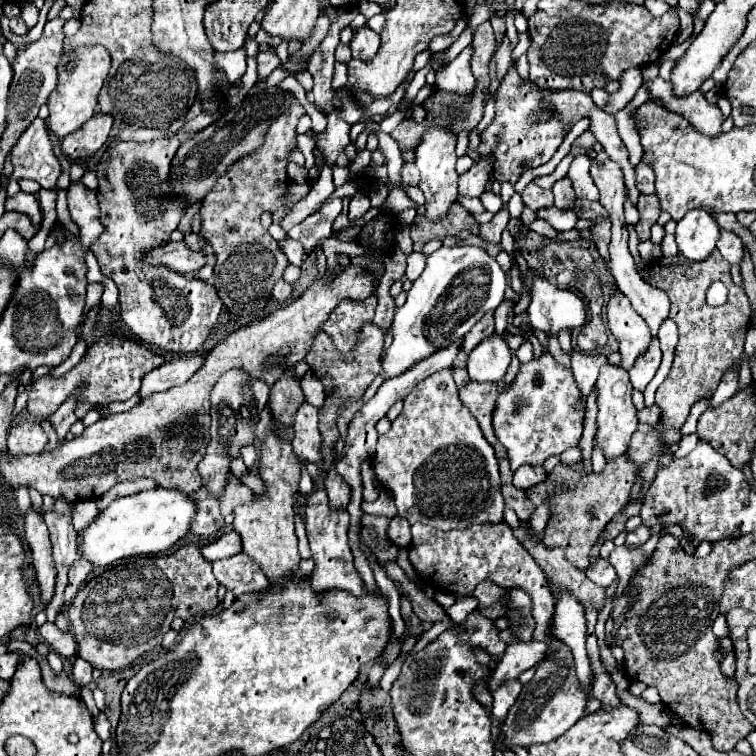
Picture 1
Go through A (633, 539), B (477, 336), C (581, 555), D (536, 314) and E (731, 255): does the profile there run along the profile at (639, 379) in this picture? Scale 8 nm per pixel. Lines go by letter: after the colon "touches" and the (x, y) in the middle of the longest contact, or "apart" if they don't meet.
A: apart
B: apart
C: apart
D: apart
E: apart

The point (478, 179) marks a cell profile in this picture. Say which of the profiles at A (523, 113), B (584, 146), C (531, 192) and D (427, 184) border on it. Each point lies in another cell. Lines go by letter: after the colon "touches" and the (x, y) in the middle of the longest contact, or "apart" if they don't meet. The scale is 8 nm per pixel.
A: touches (489, 160)
B: apart
C: apart
D: touches (457, 185)

